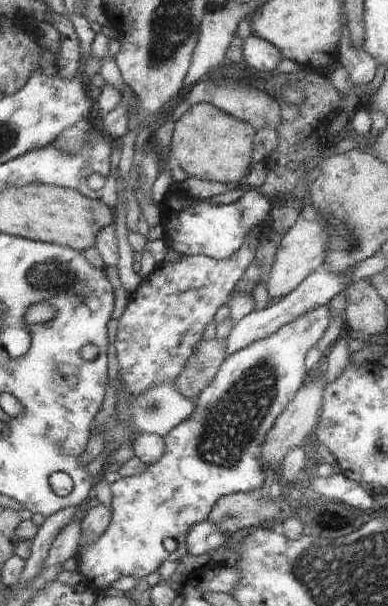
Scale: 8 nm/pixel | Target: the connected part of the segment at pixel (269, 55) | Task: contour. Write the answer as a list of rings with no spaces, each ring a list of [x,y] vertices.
[[[253,33],[247,39],[244,39],[244,63],[251,70],[262,72],[272,72],[280,65],[280,51],[262,37]]]

